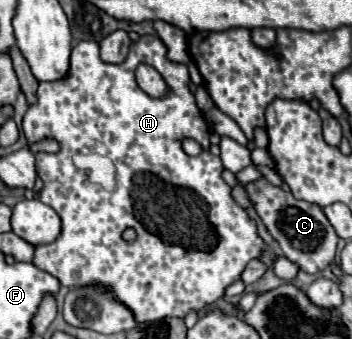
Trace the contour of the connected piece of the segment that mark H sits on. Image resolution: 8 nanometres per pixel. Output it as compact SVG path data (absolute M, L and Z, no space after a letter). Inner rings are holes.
M144 35L142 39L138 39L136 43L130 45L130 53L126 57L124 63L118 63L118 65L112 65L112 63L104 63L100 59L100 45L98 43L92 43L92 41L84 41L84 43L78 43L74 49L72 49L72 55L70 55L70 69L68 69L68 75L64 79L58 79L56 83L48 83L48 81L42 81L38 85L38 103L28 107L24 119L22 119L22 131L28 131L28 143L36 143L42 141L42 139L56 139L60 149L58 153L36 153L36 171L38 175L42 177L44 181L44 189L40 191L40 201L50 205L62 219L62 231L58 235L56 241L52 243L46 243L46 245L38 245L36 247L36 253L34 253L34 265L40 267L42 271L54 275L62 285L66 287L82 287L82 285L102 285L102 287L108 287L118 301L122 301L126 307L132 309L134 317L138 323L148 323L148 321L158 321L158 319L164 319L164 317L186 317L186 313L190 309L204 309L206 305L212 305L216 299L220 299L226 291L226 287L234 281L240 279L240 273L244 271L246 263L250 259L256 259L262 251L262 239L258 237L256 233L256 223L246 215L246 211L242 207L238 207L230 195L230 187L224 183L222 179L222 161L212 155L208 151L208 137L210 137L210 127L208 127L208 121L206 117L202 115L202 111L198 109L196 101L194 101L194 95L190 93L188 89L188 67L184 63L174 63L166 57L168 49L166 45L162 43L162 39L158 35ZM140 63L148 63L152 67L156 67L156 71L166 79L168 83L168 95L166 97L160 97L160 99L152 99L150 95L146 95L138 83L136 83L136 77L134 77L134 71ZM184 139L194 139L202 145L202 153L198 157L192 157L192 155L186 155L184 149L182 149L182 141ZM74 153L98 153L98 155L106 155L114 161L116 169L118 169L118 189L114 193L106 191L104 187L100 185L94 185L94 183L88 183L86 181L86 175L84 171L80 171L78 167L74 167L72 163L72 155ZM128 227L134 227L136 233L138 233L138 239L134 243L126 243L122 239L122 233L124 229Z

